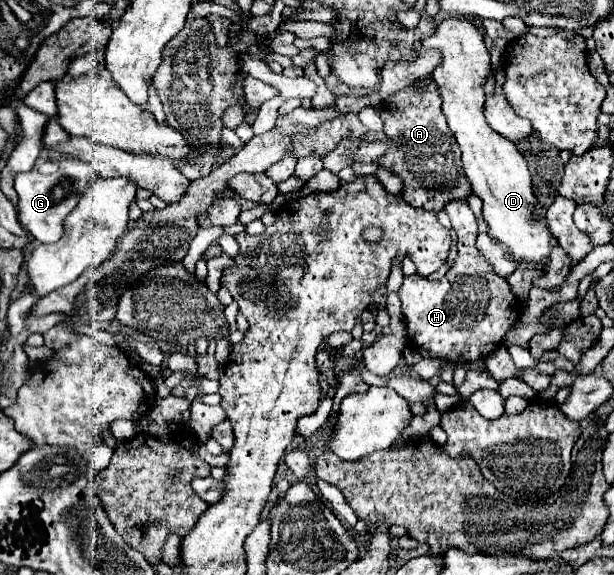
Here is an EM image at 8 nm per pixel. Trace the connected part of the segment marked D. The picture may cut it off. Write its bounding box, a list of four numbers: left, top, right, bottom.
[422,18,550,264]

